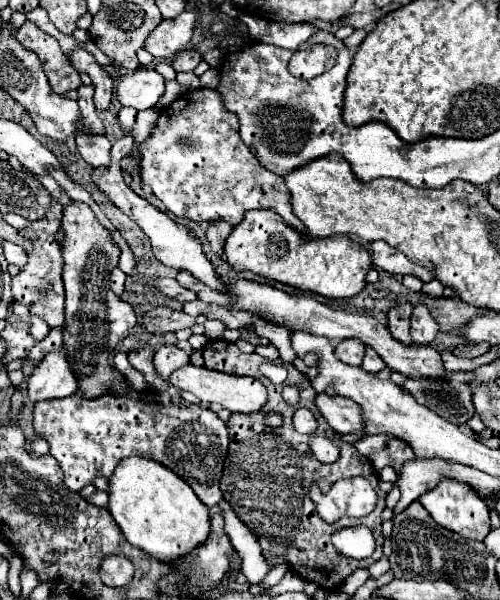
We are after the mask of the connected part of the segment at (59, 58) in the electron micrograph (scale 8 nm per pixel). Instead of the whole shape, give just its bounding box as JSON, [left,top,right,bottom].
[16,20,82,94]

